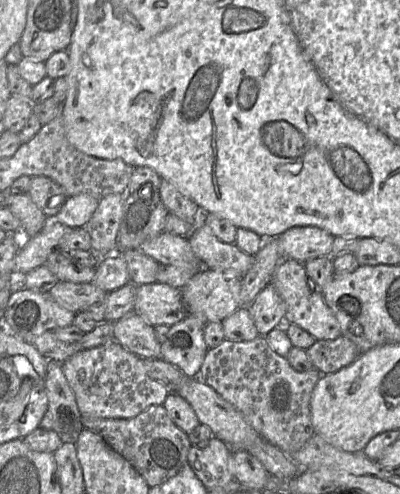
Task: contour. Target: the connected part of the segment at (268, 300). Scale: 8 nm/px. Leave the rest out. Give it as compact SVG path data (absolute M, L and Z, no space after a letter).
M269 283L249 305L249 312L259 335L266 336L285 321L286 304Z

